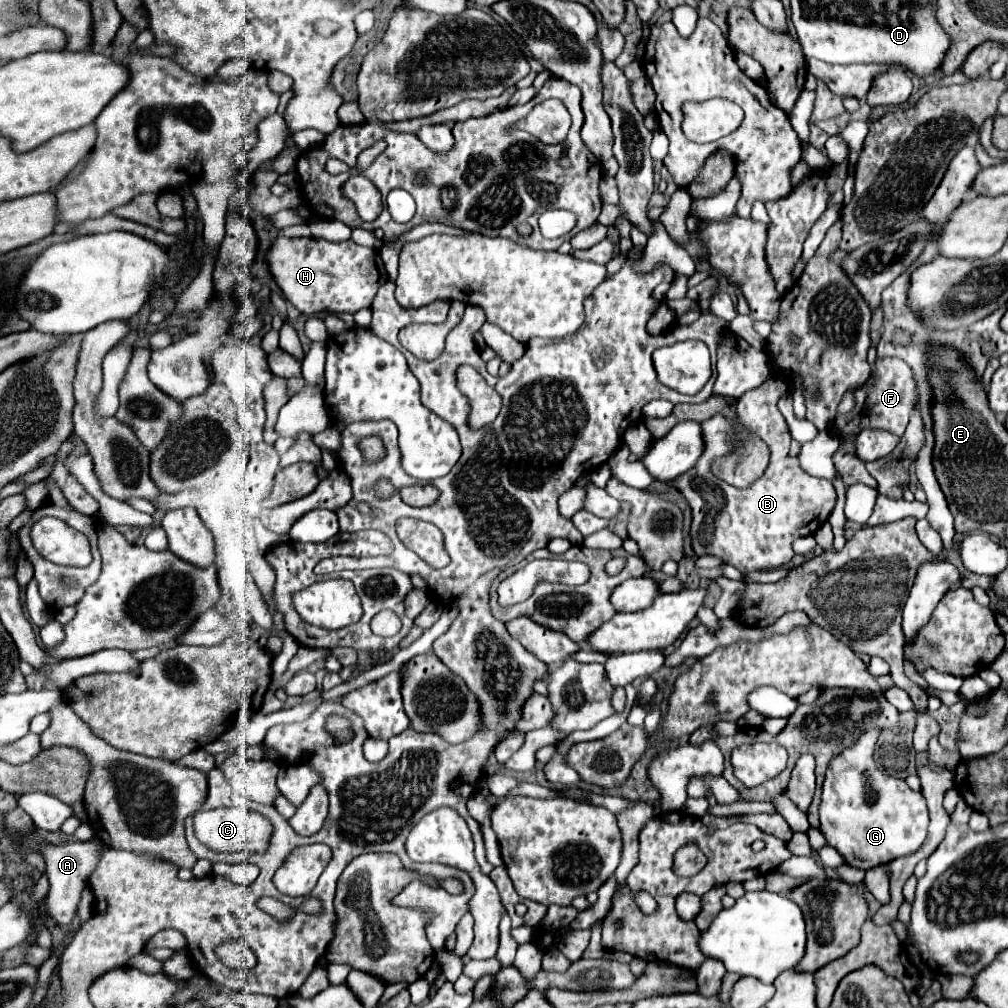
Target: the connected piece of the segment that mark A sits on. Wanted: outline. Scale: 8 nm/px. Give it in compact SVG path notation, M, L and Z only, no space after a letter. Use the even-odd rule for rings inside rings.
M93 841L87 843L69 843L69 845L43 845L41 847L43 859L45 859L45 875L49 879L49 891L45 895L45 907L47 913L59 923L59 925L69 925L77 913L77 905L81 899L81 891L87 887L87 877L97 865L97 845Z

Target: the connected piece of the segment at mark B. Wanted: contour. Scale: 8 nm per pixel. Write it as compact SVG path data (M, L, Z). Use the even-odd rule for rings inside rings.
M781 377L767 379L759 389L745 393L737 401L739 421L757 433L766 443L770 452L769 467L751 487L737 489L721 479L717 479L709 465L731 449L733 431L723 415L715 415L702 423L705 449L693 469L669 481L691 507L691 541L697 557L715 555L723 563L737 567L741 573L749 571L769 571L791 563L795 557L791 543L811 533L811 525L825 523L831 515L837 491L831 481L809 475L801 469L799 457L789 457L792 441L788 425L777 407L779 398L787 391L787 383Z

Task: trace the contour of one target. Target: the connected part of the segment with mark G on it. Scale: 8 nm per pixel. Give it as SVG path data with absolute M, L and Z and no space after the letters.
M879 731L863 733L863 739L829 763L823 783L823 801L819 805L819 829L827 843L841 853L847 865L865 871L915 853L925 841L929 825L925 797L909 789L903 779L879 773L873 761L877 737Z

